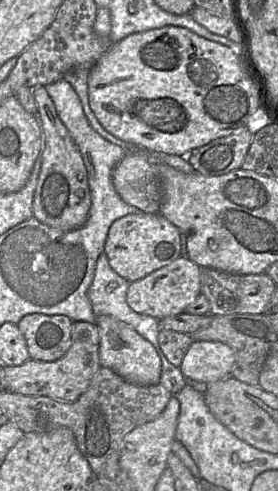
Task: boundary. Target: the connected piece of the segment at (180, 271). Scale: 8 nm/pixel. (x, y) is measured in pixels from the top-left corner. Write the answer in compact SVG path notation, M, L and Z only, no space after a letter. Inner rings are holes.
M181 255L175 261L146 277L131 282L127 291L127 303L133 311L162 320L181 314L196 300L200 291L201 267Z

